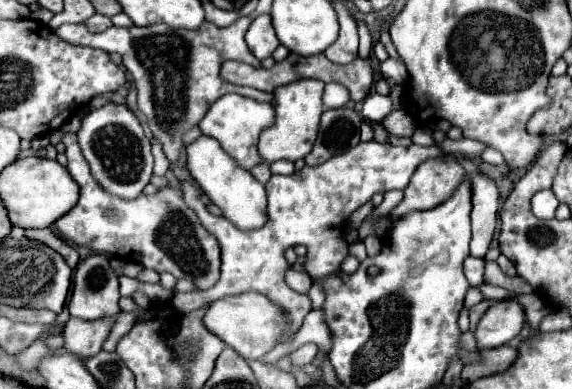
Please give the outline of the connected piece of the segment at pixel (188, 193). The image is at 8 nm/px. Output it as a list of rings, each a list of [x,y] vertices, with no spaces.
[[[360,142],[344,154],[330,158],[320,166],[304,166],[292,175],[273,174],[266,184],[268,194],[268,222],[260,230],[244,232],[236,228],[224,216],[212,216],[206,206],[198,200],[200,190],[190,182],[180,182],[184,192],[184,202],[196,212],[202,226],[216,236],[222,248],[222,272],[220,280],[214,288],[201,291],[175,293],[171,305],[180,314],[186,314],[202,307],[203,303],[214,302],[224,296],[242,294],[242,292],[258,292],[272,300],[286,318],[286,330],[282,342],[288,342],[298,328],[302,326],[304,316],[310,312],[310,298],[288,288],[284,274],[288,262],[284,258],[284,250],[288,246],[304,245],[307,248],[305,270],[311,277],[321,278],[340,269],[340,262],[348,254],[348,246],[342,240],[342,230],[346,218],[366,202],[370,202],[372,194],[388,192],[388,190],[404,190],[414,174],[414,170],[428,158],[444,158],[448,156],[438,146],[382,146],[380,142]]]

